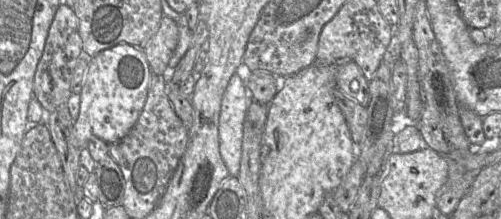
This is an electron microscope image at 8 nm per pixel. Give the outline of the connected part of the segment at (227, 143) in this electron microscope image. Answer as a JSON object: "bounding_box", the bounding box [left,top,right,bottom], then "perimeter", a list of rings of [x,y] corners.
{"bounding_box":[218,73,247,177],"perimeter":[[[234,73],[222,97],[218,125],[219,152],[230,176],[237,177],[240,172],[246,112],[247,88]]]}

